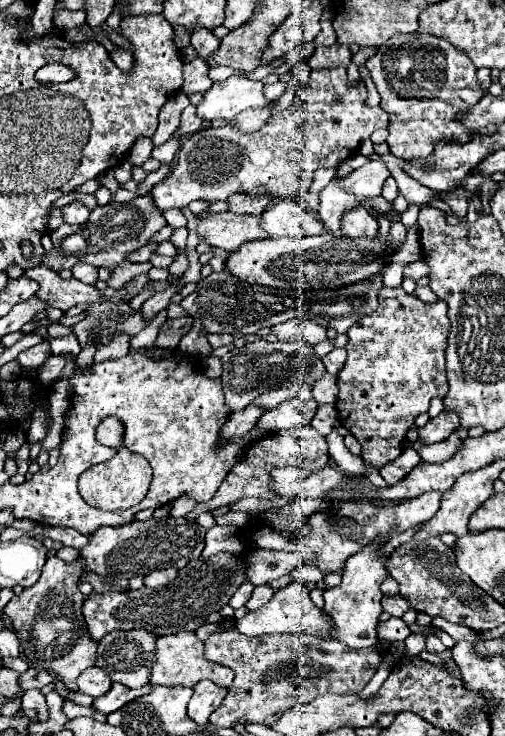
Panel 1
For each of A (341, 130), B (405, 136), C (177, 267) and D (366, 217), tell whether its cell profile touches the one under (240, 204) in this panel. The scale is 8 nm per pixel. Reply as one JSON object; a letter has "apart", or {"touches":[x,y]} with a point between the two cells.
{"A":{"touches":[249,195]},"B":"apart","C":"apart","D":"apart"}

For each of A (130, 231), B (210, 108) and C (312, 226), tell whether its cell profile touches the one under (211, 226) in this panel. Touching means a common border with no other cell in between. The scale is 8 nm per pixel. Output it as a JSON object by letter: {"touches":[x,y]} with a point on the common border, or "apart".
{"A":"apart","B":"apart","C":{"touches":[262,226]}}

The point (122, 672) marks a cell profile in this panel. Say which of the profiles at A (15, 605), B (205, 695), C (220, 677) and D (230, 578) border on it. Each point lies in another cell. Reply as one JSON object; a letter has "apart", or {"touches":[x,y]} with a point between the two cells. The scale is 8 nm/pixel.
{"A":{"touches":[96,654]},"B":"apart","C":{"touches":[154,660]},"D":{"touches":[128,630]}}

